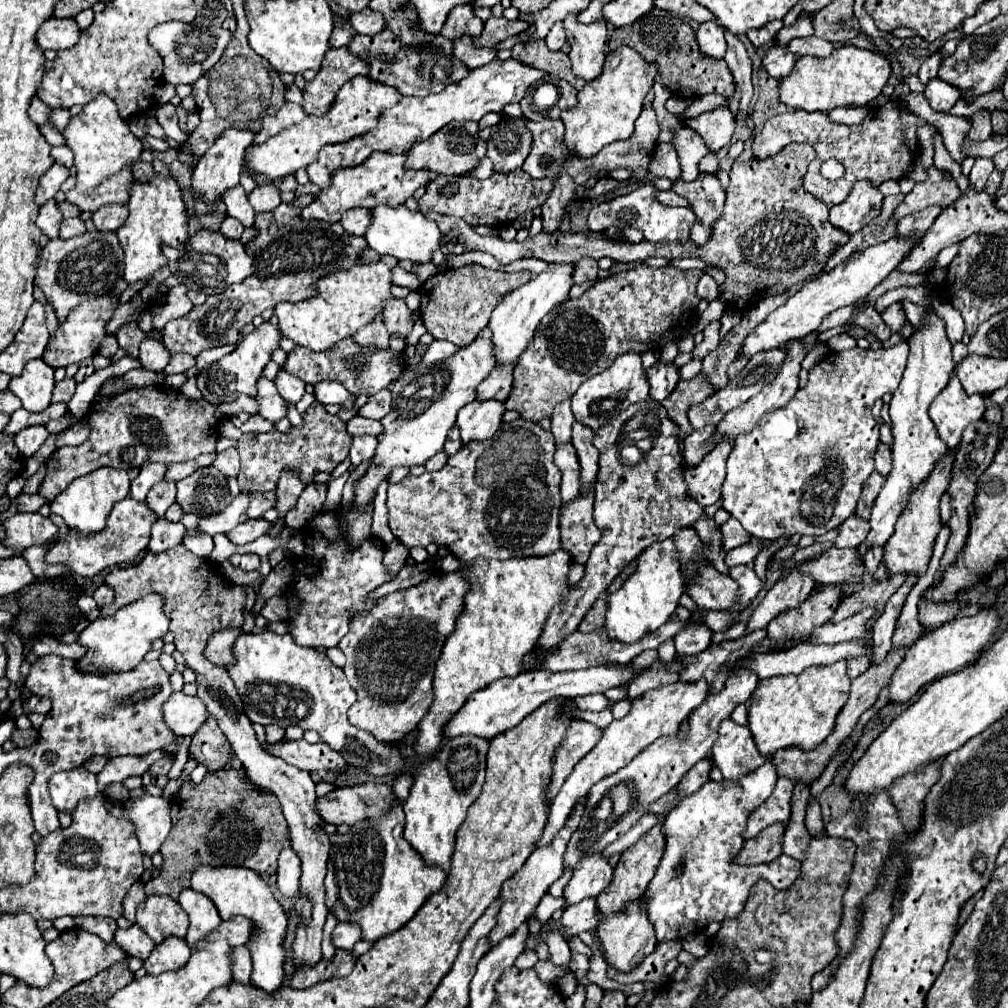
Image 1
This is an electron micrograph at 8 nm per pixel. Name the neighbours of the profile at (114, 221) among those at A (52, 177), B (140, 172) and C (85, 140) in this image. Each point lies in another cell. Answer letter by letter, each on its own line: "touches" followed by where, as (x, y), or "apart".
A: apart
B: apart
C: touches (109, 203)

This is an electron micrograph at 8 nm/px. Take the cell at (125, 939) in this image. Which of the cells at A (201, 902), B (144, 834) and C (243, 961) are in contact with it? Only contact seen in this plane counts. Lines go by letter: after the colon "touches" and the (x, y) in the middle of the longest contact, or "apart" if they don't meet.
A: apart
B: apart
C: apart

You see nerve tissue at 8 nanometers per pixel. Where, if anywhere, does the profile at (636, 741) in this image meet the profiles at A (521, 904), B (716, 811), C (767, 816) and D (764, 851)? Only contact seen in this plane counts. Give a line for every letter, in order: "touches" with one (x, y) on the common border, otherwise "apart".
A: touches (563, 825)
B: apart
C: apart
D: apart

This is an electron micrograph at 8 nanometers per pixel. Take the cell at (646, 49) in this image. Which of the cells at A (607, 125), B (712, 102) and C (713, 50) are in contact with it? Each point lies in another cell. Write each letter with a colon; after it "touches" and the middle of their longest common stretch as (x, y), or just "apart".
A: touches (640, 55)
B: touches (714, 93)
C: touches (703, 53)

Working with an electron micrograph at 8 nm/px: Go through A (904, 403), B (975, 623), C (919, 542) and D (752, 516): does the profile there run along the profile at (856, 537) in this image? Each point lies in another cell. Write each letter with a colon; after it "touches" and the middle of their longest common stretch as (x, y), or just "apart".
A: touches (868, 533)
B: apart
C: apart
D: touches (845, 521)

